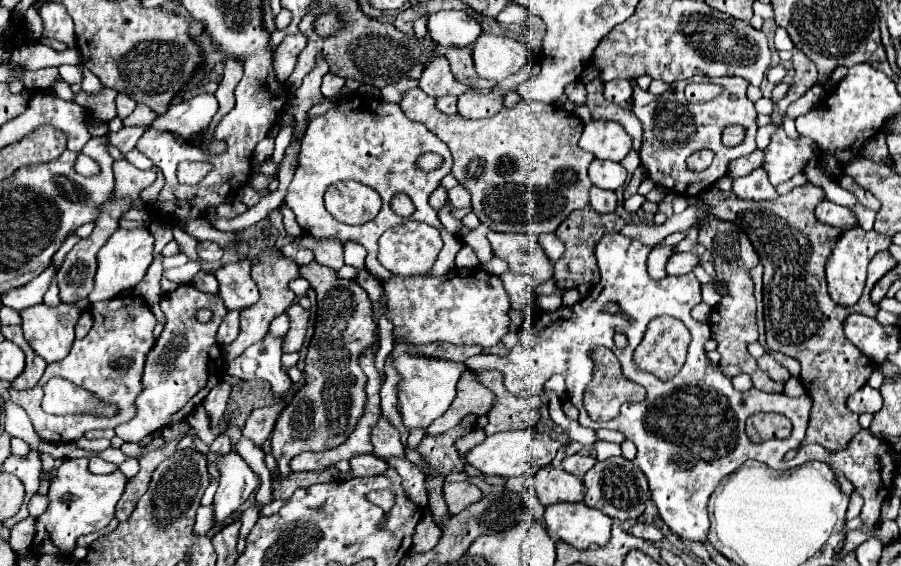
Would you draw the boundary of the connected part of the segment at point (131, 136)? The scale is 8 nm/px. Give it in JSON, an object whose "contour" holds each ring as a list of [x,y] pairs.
{"contour":[[[134,126],[134,128],[122,128],[118,132],[110,132],[108,140],[110,144],[114,144],[122,154],[130,152],[136,146],[136,140],[142,136],[142,132],[146,132],[146,128],[142,126]]]}

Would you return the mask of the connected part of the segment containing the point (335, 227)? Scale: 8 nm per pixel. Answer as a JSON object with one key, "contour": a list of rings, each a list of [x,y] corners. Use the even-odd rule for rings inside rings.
{"contour":[[[354,94],[352,100],[344,102],[340,108],[330,110],[330,112],[314,118],[308,124],[298,160],[300,160],[300,164],[296,168],[296,174],[288,186],[284,200],[286,200],[286,206],[296,214],[296,222],[310,236],[314,236],[314,238],[336,236],[340,242],[346,242],[346,240],[360,242],[368,250],[366,270],[376,280],[386,282],[392,278],[392,272],[386,270],[378,262],[378,240],[388,228],[394,228],[396,224],[404,222],[404,218],[390,208],[390,200],[396,194],[406,194],[416,206],[416,211],[411,215],[411,219],[432,224],[440,231],[442,240],[444,240],[444,248],[442,248],[438,260],[434,262],[434,270],[430,270],[428,274],[442,276],[454,268],[454,258],[460,252],[462,242],[460,242],[460,238],[456,238],[454,234],[448,234],[448,230],[444,230],[442,222],[438,220],[436,210],[432,210],[428,206],[428,196],[438,188],[438,182],[452,168],[452,154],[450,154],[448,146],[440,138],[436,138],[436,134],[430,132],[430,136],[428,136],[428,128],[422,122],[408,120],[398,104],[386,104],[386,102],[380,102],[366,94]],[[426,152],[434,152],[434,154],[442,156],[442,164],[432,172],[426,172],[416,166],[418,158]],[[338,180],[356,180],[370,188],[380,190],[382,208],[380,208],[376,220],[370,220],[360,226],[348,226],[348,224],[342,224],[336,218],[332,218],[332,214],[328,214],[328,210],[324,208],[324,192],[332,182],[338,182]]]}

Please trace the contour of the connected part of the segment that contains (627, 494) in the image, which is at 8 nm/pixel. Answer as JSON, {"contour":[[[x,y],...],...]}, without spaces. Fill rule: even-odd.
{"contour":[[[572,454],[562,460],[562,468],[572,472],[574,476],[582,478],[584,474],[584,504],[616,518],[616,520],[628,520],[628,518],[638,518],[644,512],[644,502],[650,498],[648,492],[648,482],[644,472],[624,456],[608,458],[608,460],[598,460],[596,464],[594,456],[582,456],[582,454]]]}

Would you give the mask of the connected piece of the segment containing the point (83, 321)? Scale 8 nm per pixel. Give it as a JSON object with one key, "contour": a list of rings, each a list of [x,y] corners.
{"contour":[[[83,313],[75,326],[75,337],[78,339],[83,338],[88,334],[92,326],[93,319],[90,317],[90,313]]]}

